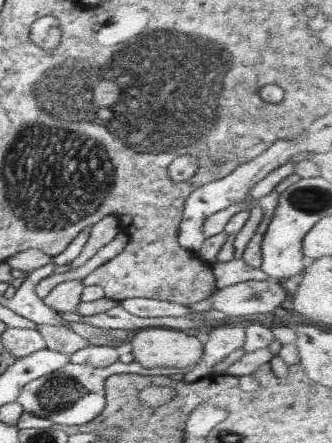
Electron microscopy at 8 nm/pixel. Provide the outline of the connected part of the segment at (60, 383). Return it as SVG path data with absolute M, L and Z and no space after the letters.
M122 361L114 362L109 366L103 368L95 368L89 364L73 364L67 363L65 366L59 368L55 372L45 374L28 382L16 398L17 403L21 405L24 412L29 412L39 418L51 420L54 426L78 426L86 424L93 420L93 416L98 416L103 408L73 408L74 401L76 400L103 400L105 404L105 392L99 392L99 382L107 380L109 376L119 374L121 372L128 372L129 374L141 374L143 376L157 376L169 377L171 374L186 374L191 371L195 365L190 364L183 368L143 368L138 362L132 361L125 363Z

